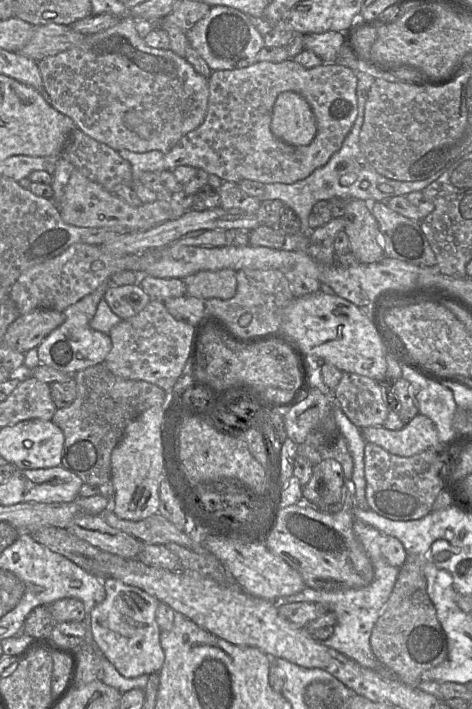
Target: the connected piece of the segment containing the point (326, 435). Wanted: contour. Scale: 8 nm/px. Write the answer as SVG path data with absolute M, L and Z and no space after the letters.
M326 416L307 436L302 444L298 445L298 456L306 458L313 466L326 459L334 459L340 463L345 480L352 479L353 459L349 453L347 441L335 423L334 416Z

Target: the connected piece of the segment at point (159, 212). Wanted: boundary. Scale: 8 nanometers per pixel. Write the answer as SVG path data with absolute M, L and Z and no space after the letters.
M74 168L65 187L58 210L67 224L86 228L123 227L129 232L144 232L172 220L168 198L158 197L150 203L131 206L114 192L107 191L100 184L91 181Z

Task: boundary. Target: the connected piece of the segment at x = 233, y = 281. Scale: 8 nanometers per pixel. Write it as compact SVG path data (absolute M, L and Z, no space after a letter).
M232 269L199 271L183 280L187 294L203 300L230 299L237 290L237 271Z

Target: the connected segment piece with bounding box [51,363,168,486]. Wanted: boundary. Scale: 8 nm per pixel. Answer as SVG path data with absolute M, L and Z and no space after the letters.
M103 363L85 368L74 376L76 399L65 408L57 408L52 422L64 434L61 465L80 477L85 484L100 486L111 480L111 453L123 436L126 426L143 411L157 405L165 405L168 393L157 385L142 380L129 380L114 375Z

